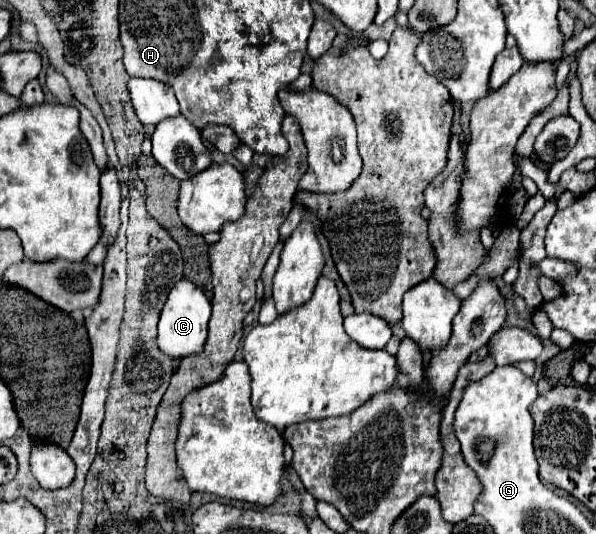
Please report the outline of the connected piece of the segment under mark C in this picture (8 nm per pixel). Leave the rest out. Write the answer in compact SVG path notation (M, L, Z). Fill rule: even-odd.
M190 280L176 282L160 314L158 348L172 358L184 358L188 354L200 352L206 342L208 320L210 320L210 300L204 296L204 292L198 286L194 286Z

